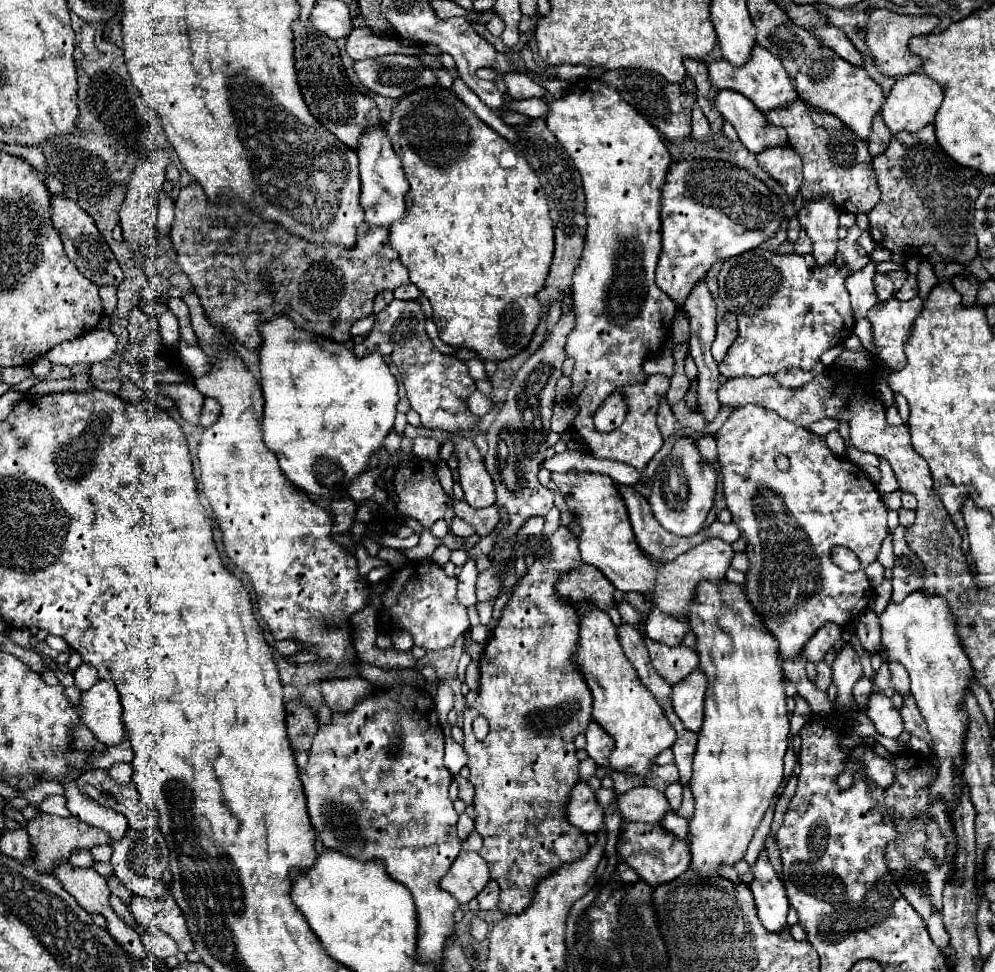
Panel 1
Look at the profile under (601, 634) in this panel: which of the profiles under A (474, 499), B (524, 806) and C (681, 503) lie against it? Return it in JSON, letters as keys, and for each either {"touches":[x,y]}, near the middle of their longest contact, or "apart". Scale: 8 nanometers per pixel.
{"A":"apart","B":{"touches":[578,670]},"C":"apart"}

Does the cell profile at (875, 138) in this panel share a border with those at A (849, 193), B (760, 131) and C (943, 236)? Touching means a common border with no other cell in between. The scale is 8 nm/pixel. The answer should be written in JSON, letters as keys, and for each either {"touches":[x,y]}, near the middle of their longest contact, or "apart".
{"A":{"touches":[867,149]},"B":"apart","C":{"touches":[884,148]}}

